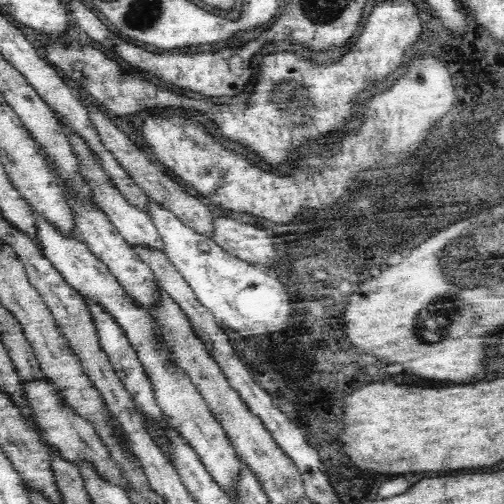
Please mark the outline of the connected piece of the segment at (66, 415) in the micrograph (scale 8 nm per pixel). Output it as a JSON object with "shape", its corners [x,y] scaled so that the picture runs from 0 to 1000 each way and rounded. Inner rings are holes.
{"shape":[[[71,756],[50,770],[50,788],[54,790],[58,806],[69,813],[69,825],[79,835],[83,847],[83,875],[91,875],[95,883],[111,883],[119,887],[119,899],[135,909],[135,915],[147,919],[153,907],[167,907],[175,915],[183,915],[198,940],[212,940],[226,952],[226,958],[238,958],[242,966],[248,964],[248,952],[242,950],[242,938],[232,933],[218,915],[214,893],[208,891],[206,881],[192,869],[190,857],[179,839],[167,835],[159,823],[151,821],[145,812],[123,812],[115,808],[115,788],[111,776],[103,776],[91,760]]]}

